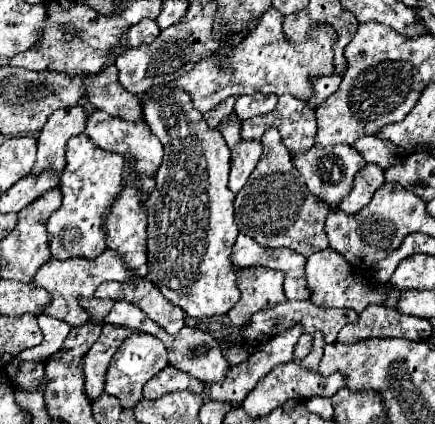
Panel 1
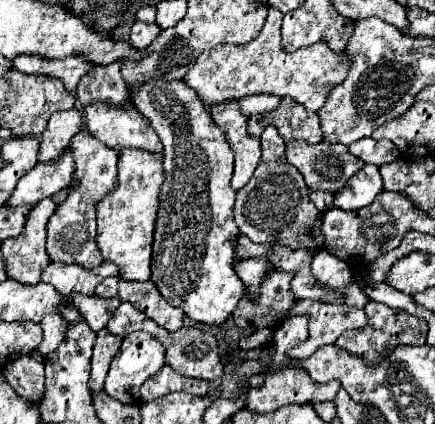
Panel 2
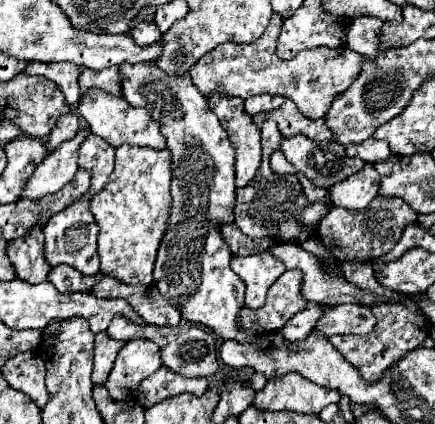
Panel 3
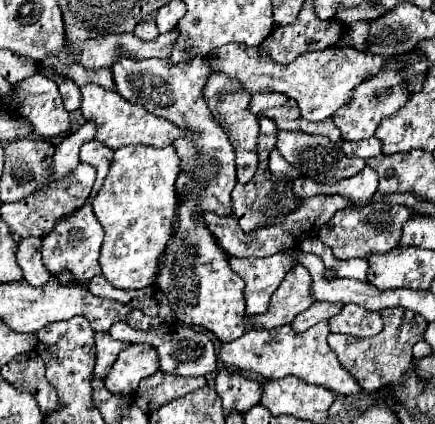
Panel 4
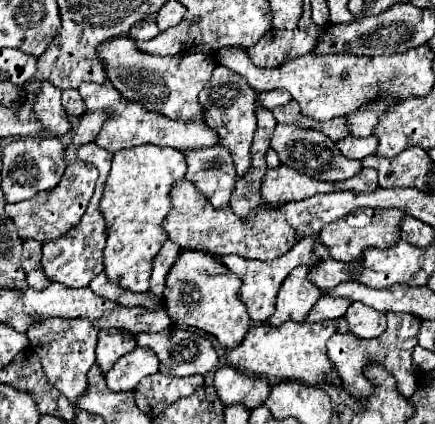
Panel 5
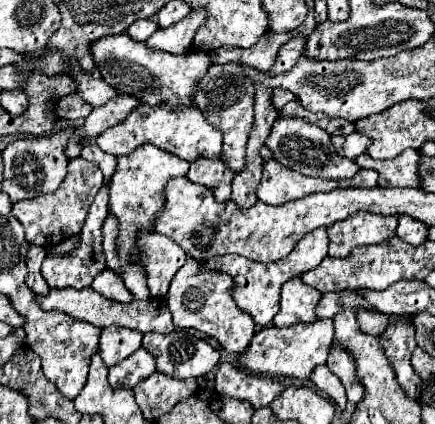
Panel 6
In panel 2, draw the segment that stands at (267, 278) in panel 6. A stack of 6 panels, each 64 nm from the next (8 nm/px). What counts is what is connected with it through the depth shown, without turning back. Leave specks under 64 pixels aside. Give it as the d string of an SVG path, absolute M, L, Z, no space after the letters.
M248 258L248 260L236 260L234 270L240 276L240 280L246 284L252 298L258 296L262 280L274 272L274 266L268 264L268 258Z

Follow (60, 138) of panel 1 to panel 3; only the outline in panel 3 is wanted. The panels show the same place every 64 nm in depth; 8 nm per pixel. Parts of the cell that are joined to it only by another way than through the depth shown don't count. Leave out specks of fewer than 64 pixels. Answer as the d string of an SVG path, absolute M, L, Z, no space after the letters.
M64 114L60 118L60 122L56 124L56 128L48 136L48 152L52 152L54 148L58 148L64 140L70 140L72 136L76 136L78 130L80 130L78 118L74 114Z

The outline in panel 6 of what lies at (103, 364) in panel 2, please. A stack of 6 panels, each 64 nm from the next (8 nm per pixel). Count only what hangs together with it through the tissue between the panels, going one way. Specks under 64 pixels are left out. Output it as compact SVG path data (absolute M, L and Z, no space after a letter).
M108 326L100 334L100 354L106 366L114 366L128 358L142 346L142 336L136 330L124 326Z

